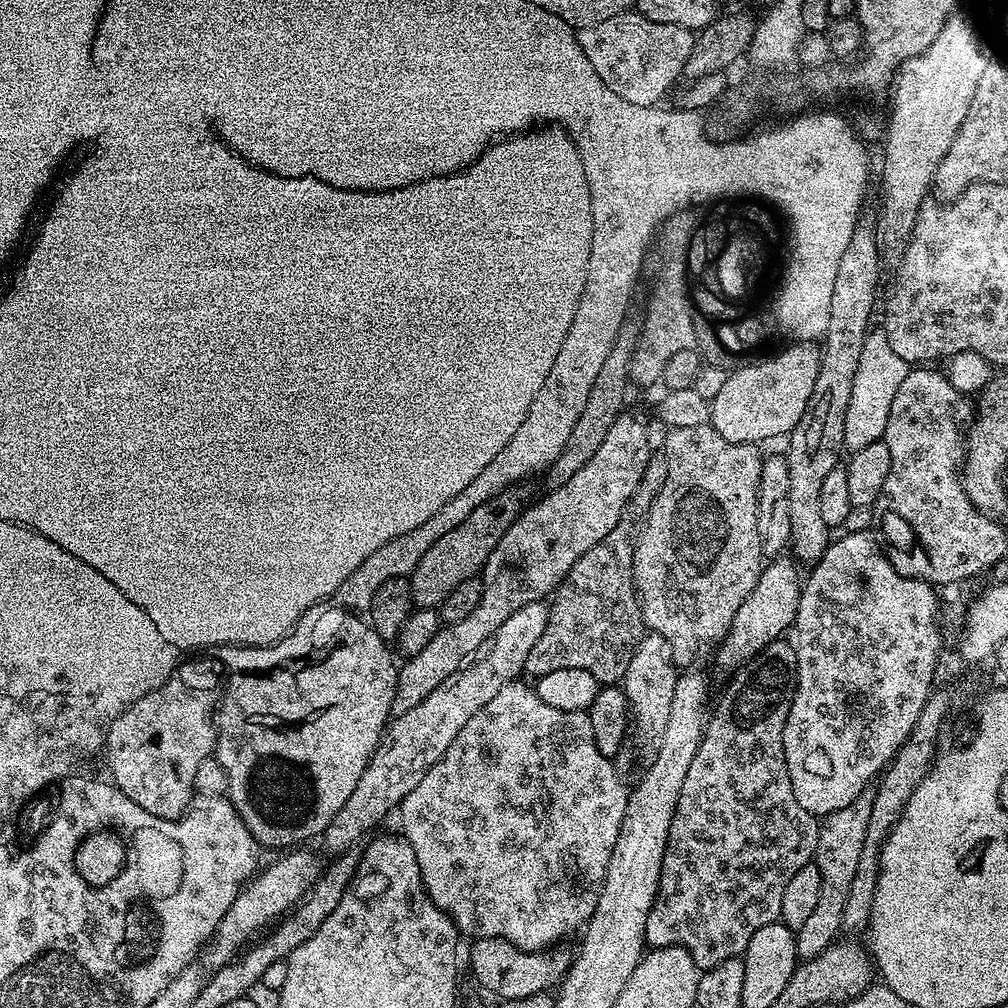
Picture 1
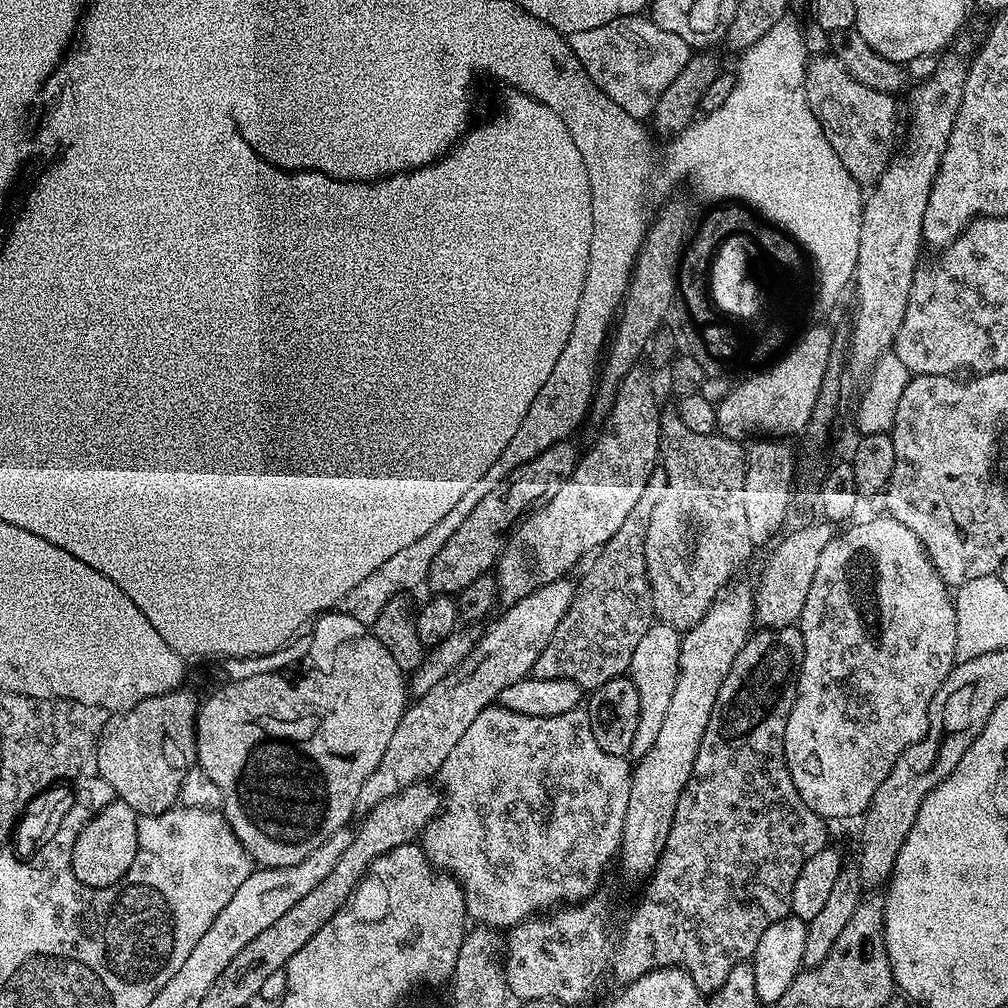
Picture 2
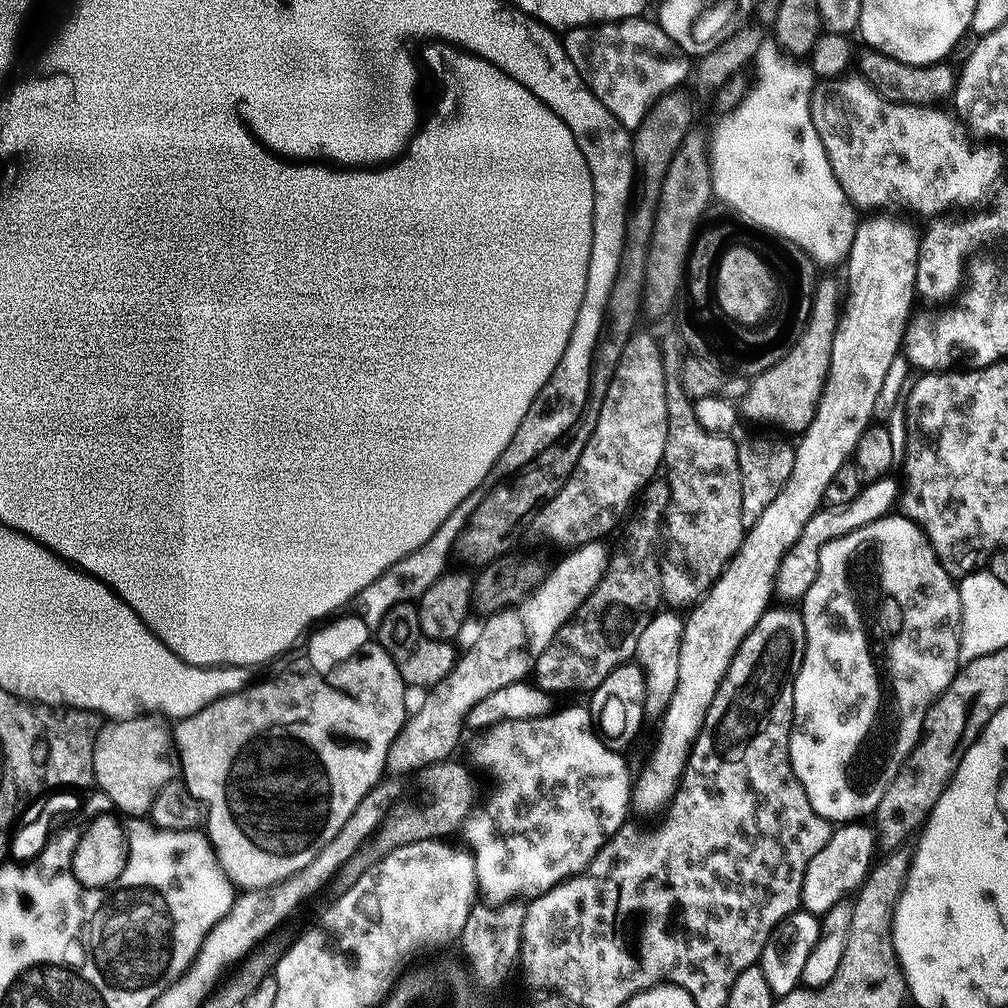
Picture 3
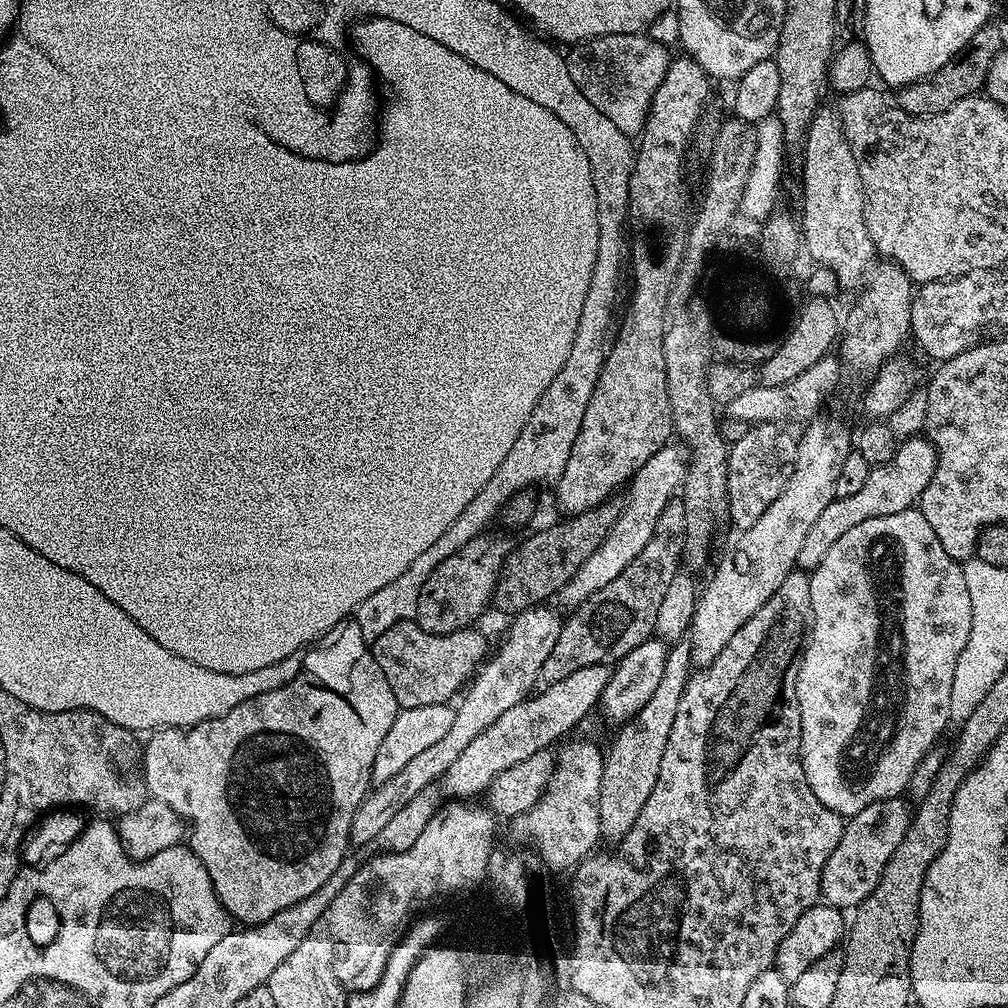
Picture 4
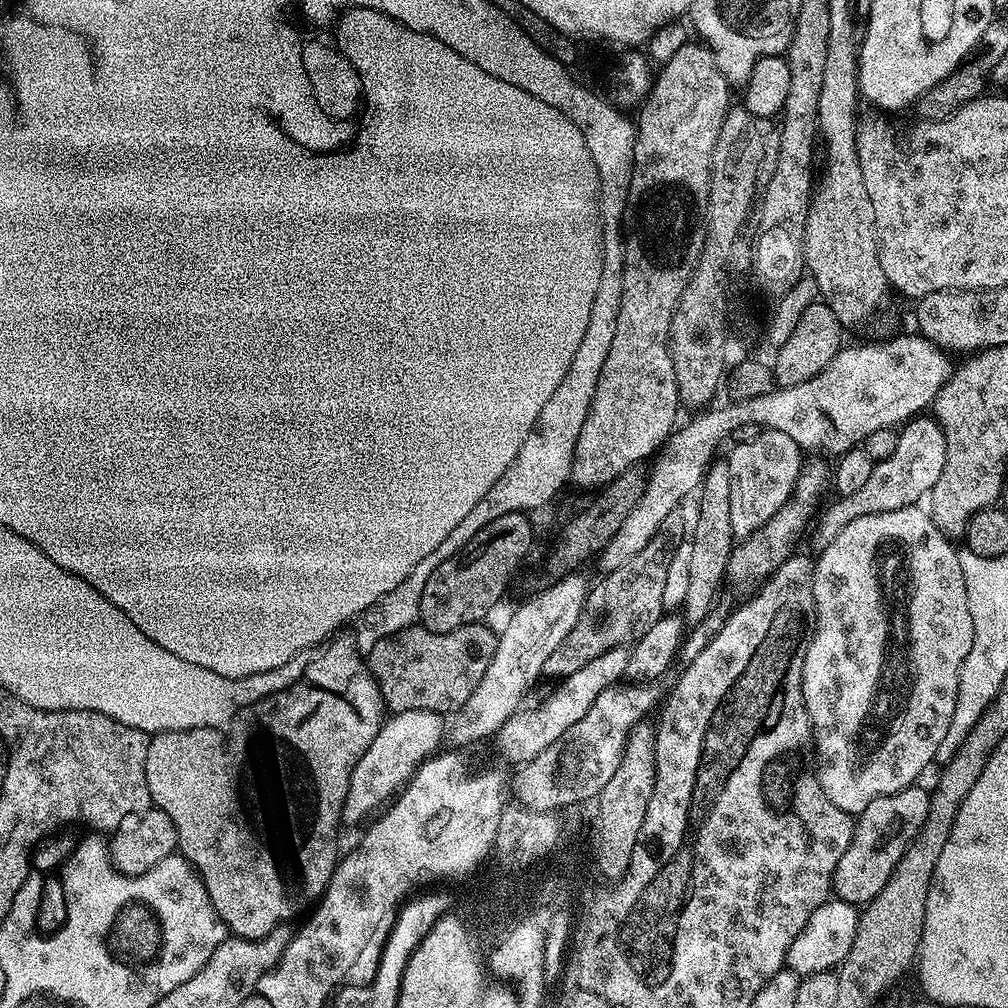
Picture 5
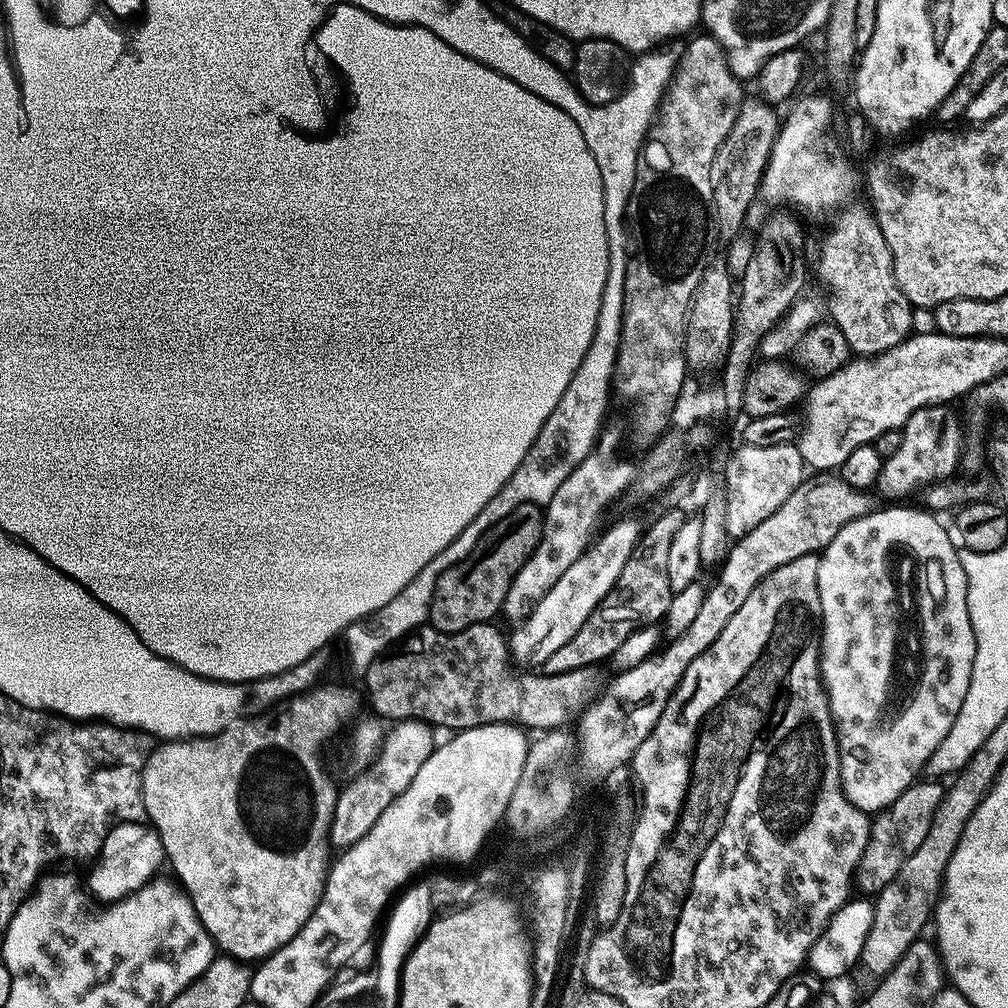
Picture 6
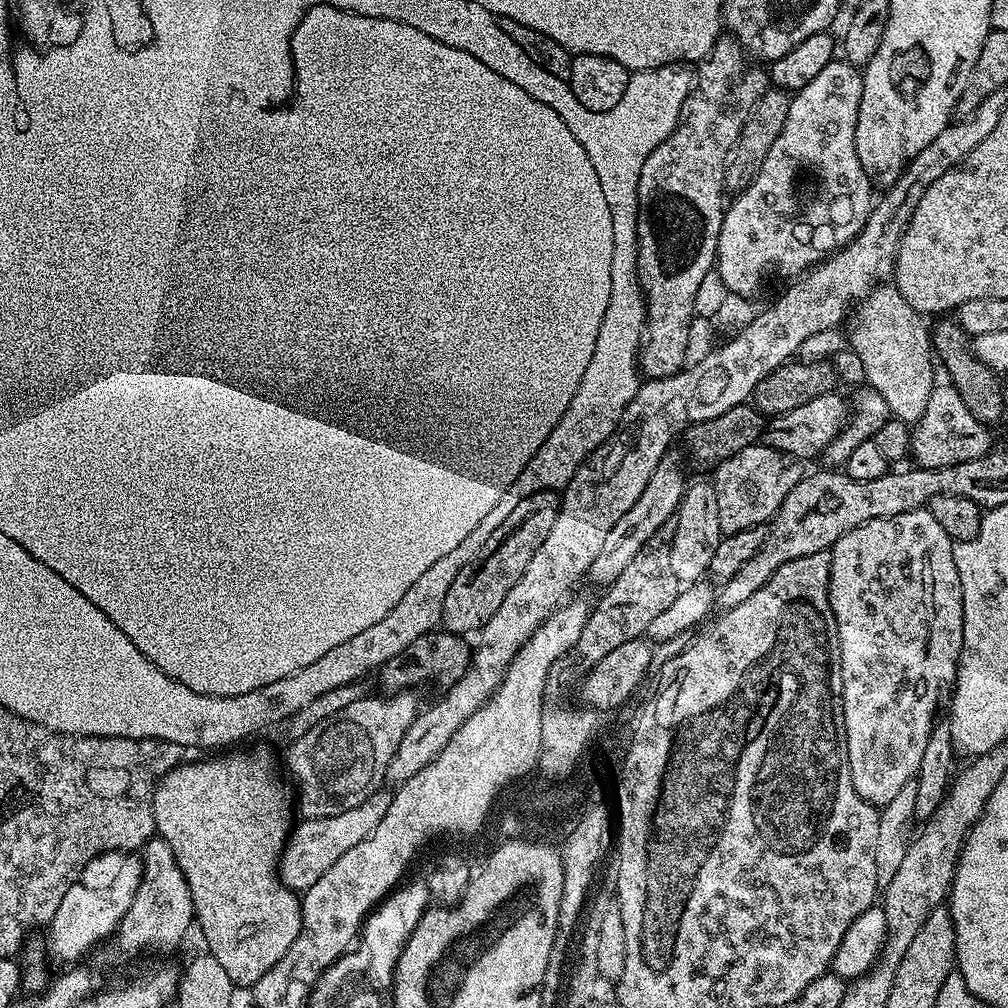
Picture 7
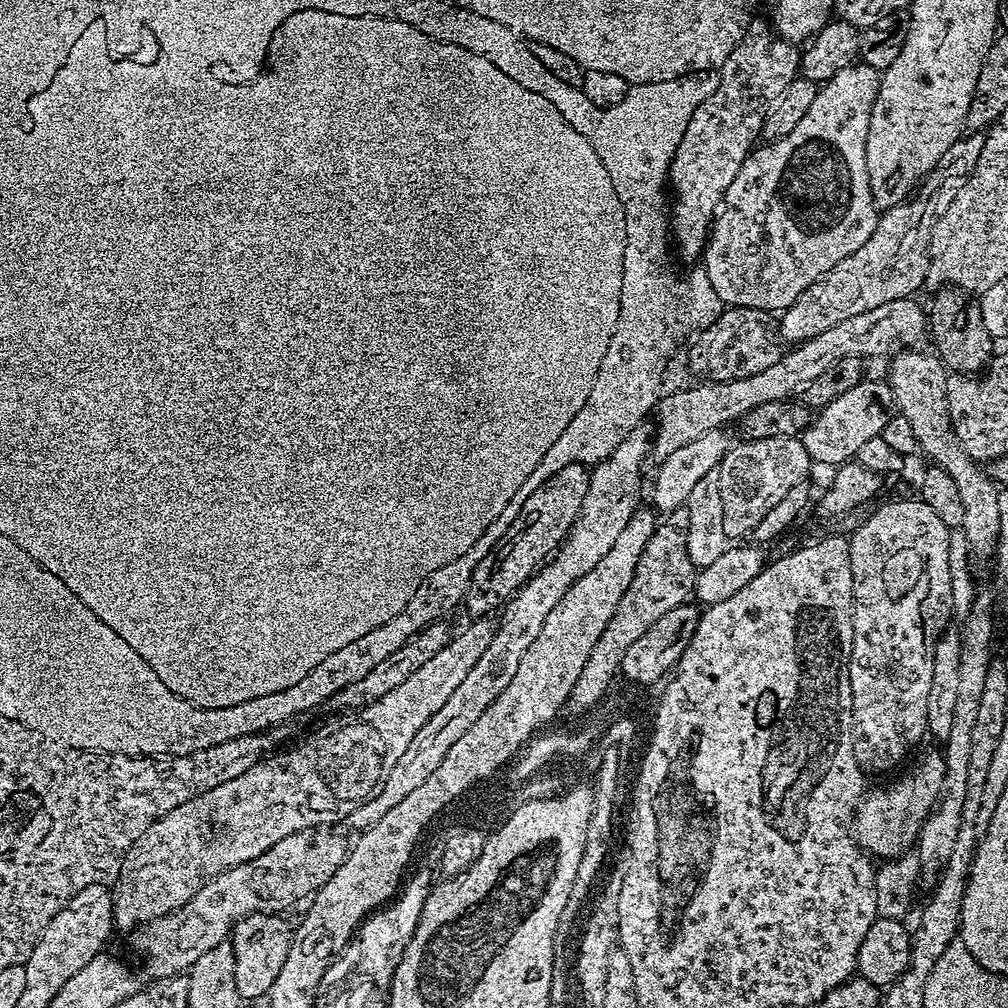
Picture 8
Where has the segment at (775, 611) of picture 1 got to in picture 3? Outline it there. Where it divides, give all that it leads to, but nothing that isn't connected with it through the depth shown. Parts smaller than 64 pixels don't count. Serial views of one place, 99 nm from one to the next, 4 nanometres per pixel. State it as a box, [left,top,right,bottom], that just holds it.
[774,474,902,601]

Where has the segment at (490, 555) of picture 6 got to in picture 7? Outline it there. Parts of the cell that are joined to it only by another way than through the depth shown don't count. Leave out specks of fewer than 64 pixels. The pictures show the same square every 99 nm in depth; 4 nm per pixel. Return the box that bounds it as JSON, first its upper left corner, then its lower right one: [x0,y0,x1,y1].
[442,491,560,634]

